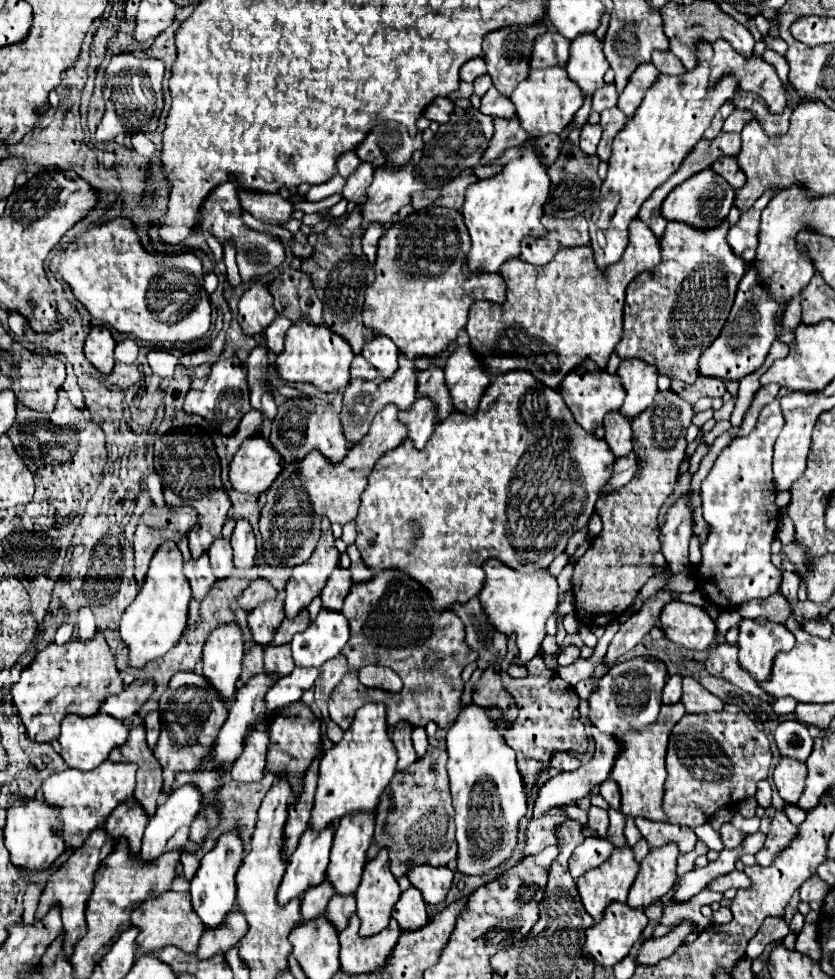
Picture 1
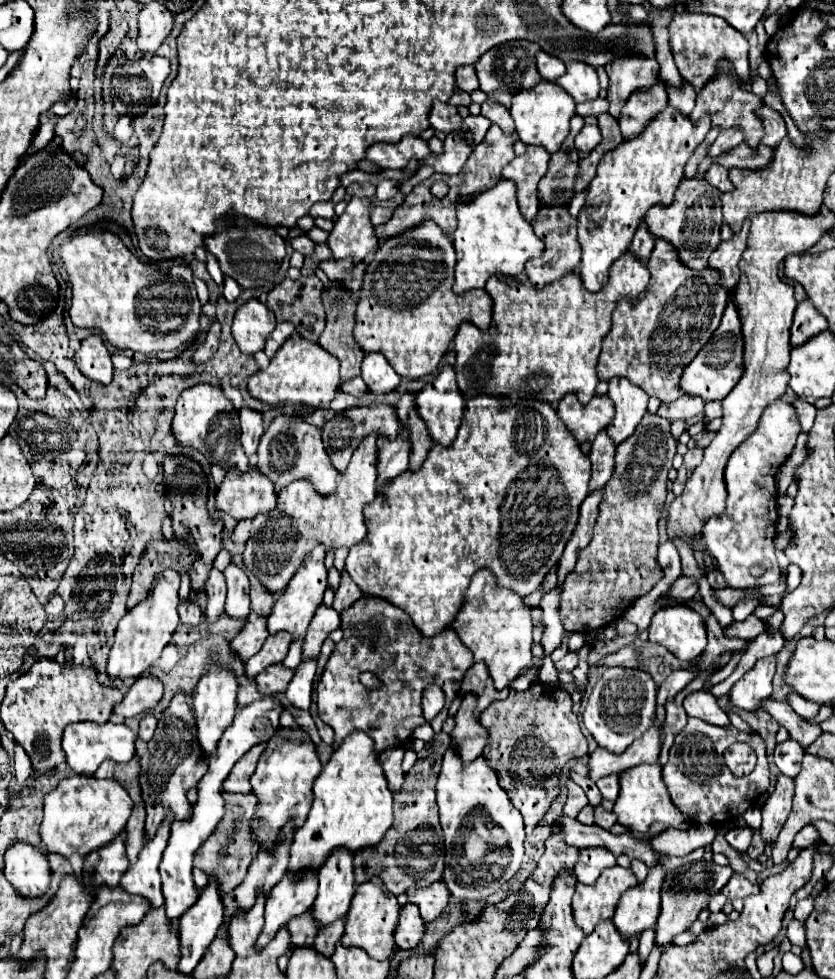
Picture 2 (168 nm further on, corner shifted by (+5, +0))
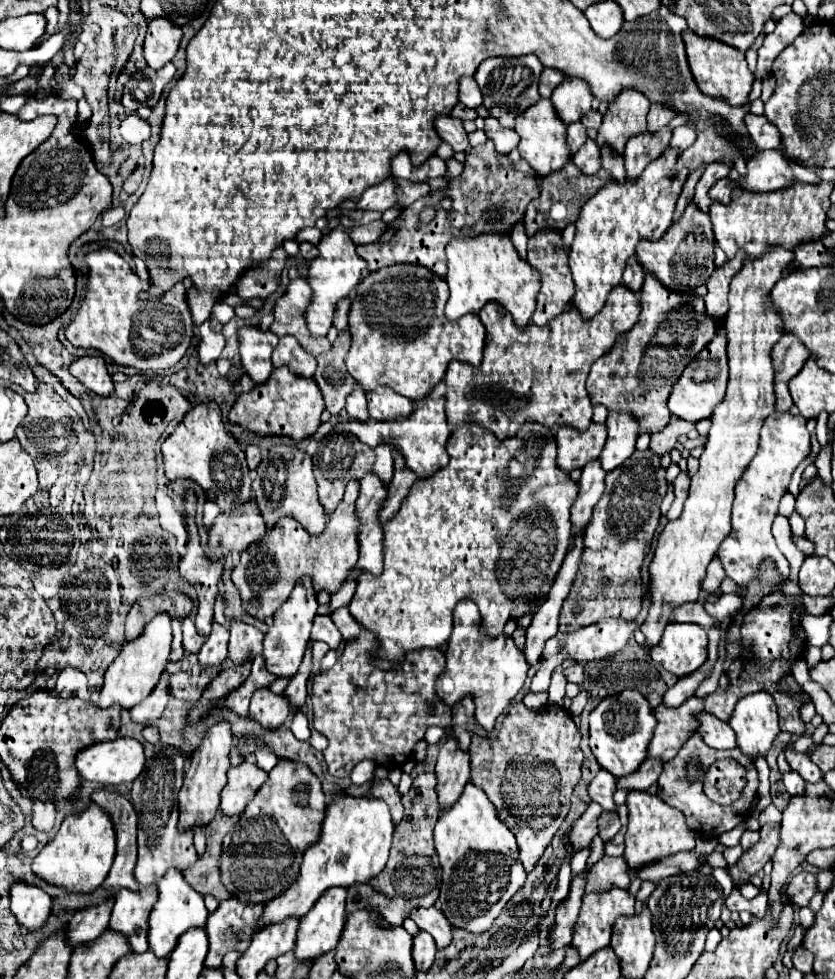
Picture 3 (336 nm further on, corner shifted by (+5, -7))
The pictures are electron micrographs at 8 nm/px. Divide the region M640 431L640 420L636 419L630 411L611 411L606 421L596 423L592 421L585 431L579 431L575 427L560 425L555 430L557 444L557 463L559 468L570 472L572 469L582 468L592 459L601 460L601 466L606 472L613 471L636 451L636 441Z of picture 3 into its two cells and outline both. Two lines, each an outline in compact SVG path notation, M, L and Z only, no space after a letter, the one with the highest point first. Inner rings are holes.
M611 411L606 421L607 440L599 460L606 472L613 471L636 451L640 420L630 411Z
M592 421L589 428L581 432L575 427L560 425L554 436L559 468L570 472L599 458L607 440L607 427L604 422Z

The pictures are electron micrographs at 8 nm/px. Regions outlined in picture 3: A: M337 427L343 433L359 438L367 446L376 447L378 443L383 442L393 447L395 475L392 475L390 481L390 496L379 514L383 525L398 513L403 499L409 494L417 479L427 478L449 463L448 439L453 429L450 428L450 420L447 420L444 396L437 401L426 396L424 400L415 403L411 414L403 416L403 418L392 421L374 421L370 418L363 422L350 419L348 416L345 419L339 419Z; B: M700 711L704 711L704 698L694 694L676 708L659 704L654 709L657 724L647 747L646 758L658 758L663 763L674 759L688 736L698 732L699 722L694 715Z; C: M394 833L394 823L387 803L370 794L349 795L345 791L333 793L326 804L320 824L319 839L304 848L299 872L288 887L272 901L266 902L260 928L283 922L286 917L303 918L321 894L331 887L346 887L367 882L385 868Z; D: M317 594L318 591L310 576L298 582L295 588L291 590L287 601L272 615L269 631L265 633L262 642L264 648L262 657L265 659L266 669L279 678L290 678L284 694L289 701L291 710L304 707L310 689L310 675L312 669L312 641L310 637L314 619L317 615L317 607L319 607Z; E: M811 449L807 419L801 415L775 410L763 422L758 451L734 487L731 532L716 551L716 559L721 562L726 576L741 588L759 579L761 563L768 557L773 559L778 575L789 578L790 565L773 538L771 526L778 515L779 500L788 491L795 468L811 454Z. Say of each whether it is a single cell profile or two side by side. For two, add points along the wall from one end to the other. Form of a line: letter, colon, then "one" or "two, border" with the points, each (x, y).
A: two, border (393, 447), (395, 446), (399, 449), (405, 464), (419, 478)
B: one
C: one
D: two, border (310, 640), (307, 643), (297, 670), (289, 677)
E: one

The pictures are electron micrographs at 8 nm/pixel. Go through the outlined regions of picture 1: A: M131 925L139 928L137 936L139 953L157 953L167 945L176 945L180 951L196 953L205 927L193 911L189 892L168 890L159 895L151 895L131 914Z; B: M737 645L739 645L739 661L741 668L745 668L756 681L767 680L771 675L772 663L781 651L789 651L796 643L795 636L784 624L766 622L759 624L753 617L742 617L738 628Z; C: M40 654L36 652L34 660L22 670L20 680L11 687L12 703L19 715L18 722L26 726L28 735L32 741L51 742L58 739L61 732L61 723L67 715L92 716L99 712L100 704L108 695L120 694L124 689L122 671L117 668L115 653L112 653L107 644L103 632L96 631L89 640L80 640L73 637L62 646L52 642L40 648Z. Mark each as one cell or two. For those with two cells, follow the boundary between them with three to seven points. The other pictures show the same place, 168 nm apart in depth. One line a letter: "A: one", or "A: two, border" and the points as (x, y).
A: one
B: one
C: one

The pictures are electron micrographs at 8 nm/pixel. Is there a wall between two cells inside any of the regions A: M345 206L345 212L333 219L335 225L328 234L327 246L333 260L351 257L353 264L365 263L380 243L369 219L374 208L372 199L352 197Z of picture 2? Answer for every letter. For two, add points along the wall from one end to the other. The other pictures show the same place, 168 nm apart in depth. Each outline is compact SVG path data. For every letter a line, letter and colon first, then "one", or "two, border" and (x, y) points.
A: one

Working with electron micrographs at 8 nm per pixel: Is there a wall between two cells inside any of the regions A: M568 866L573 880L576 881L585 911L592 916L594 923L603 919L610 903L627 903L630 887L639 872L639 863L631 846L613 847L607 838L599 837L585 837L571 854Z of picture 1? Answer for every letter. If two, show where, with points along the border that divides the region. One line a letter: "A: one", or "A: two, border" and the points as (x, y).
A: two, border (613, 847), (610, 854), (598, 866), (588, 869), (575, 880)

